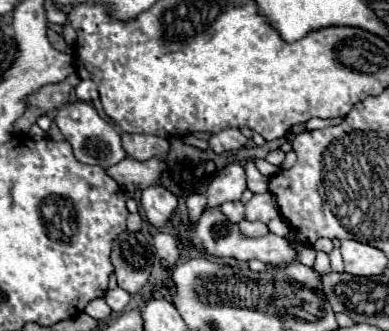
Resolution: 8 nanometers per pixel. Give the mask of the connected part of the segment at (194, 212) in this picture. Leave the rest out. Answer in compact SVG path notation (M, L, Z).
M194 193L194 195L188 197L188 217L190 217L192 223L198 221L198 215L202 215L204 207L206 207L206 197L204 195Z

